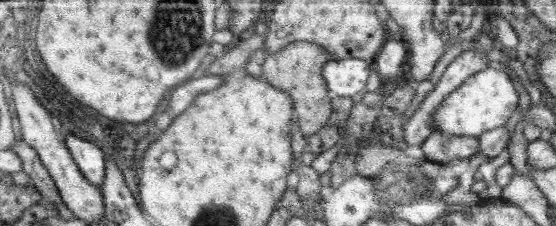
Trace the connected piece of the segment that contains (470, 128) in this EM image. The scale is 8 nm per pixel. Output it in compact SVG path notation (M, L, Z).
M489 67L467 79L436 107L432 115L433 128L453 136L479 137L483 133L505 126L518 103L519 96L509 76L501 70Z

